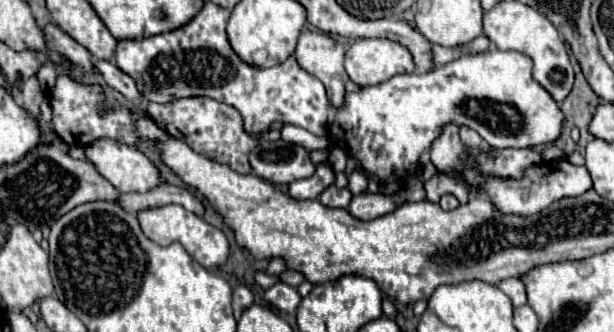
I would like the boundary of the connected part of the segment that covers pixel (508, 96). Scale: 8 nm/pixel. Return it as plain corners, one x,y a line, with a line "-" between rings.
491,46
489,52
461,56
459,60
447,64
443,70
393,76
391,80
377,86
349,92
345,106
337,110
329,132
337,138
335,144
341,146
349,156
355,156
359,166
369,172
369,178
377,182
397,178
395,172
399,170
415,170
421,152
431,148
431,142
439,136
439,128
447,122
477,130
491,148
531,148
553,144
561,136
565,114
559,102
555,102
553,96
537,80
533,80
531,68
533,62
527,54
503,52

